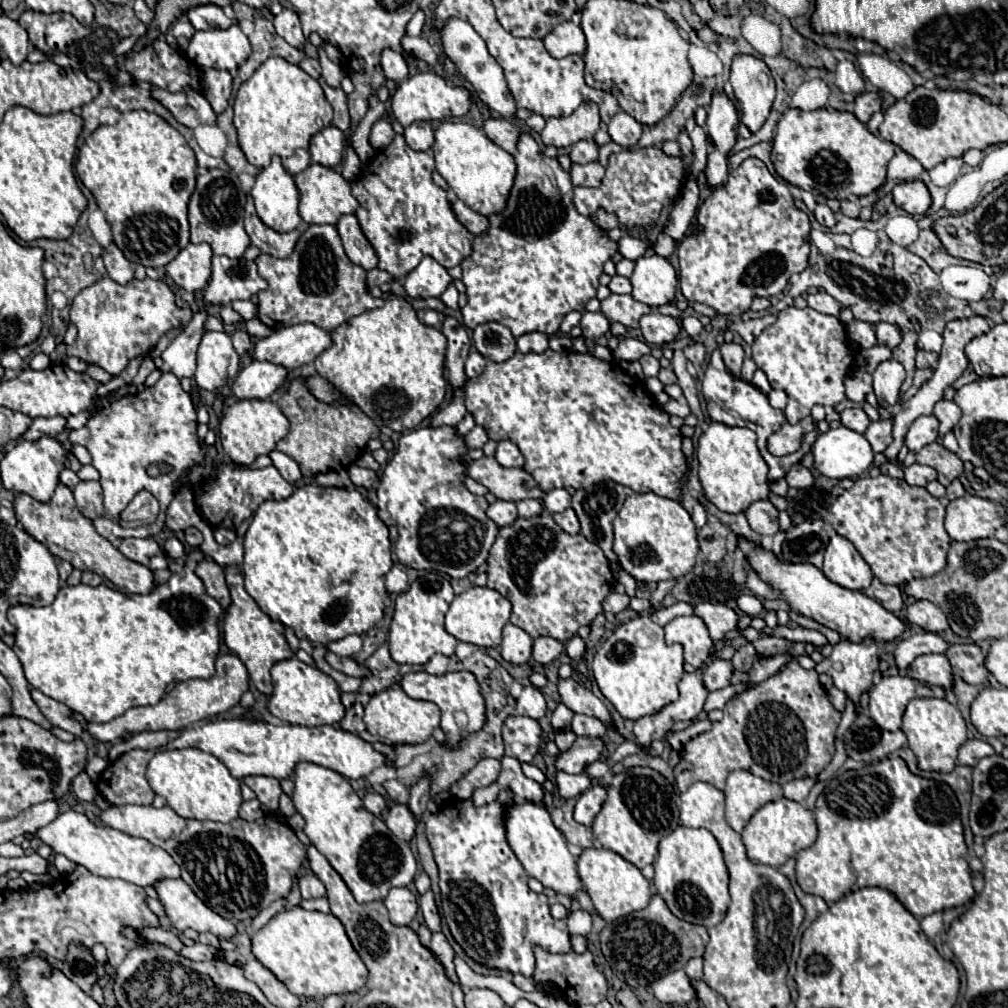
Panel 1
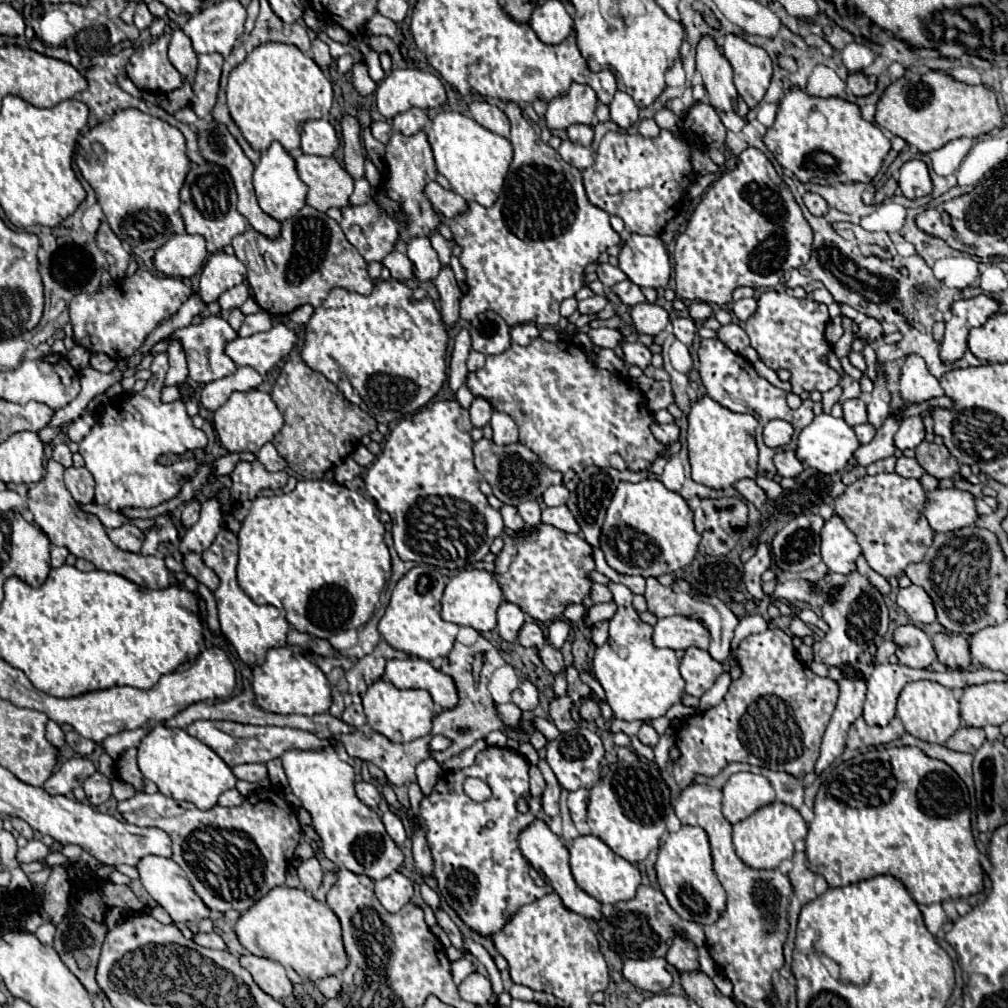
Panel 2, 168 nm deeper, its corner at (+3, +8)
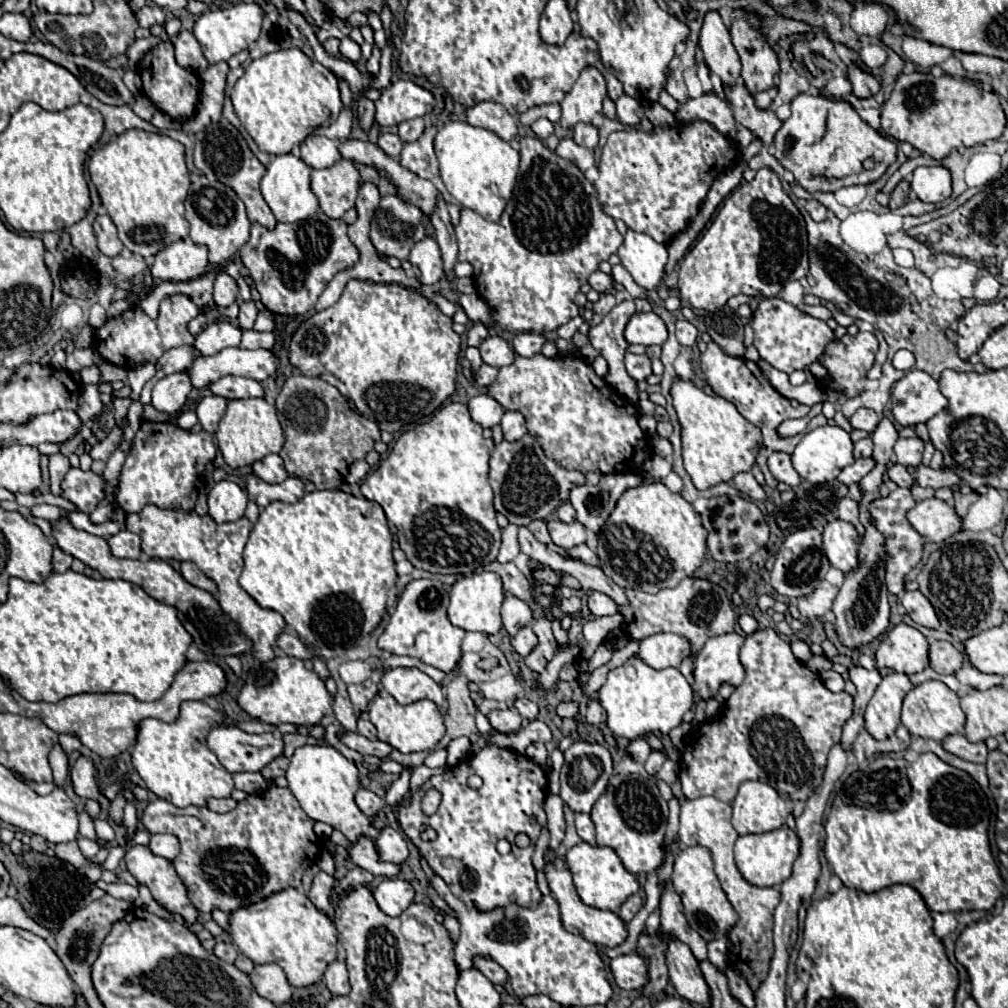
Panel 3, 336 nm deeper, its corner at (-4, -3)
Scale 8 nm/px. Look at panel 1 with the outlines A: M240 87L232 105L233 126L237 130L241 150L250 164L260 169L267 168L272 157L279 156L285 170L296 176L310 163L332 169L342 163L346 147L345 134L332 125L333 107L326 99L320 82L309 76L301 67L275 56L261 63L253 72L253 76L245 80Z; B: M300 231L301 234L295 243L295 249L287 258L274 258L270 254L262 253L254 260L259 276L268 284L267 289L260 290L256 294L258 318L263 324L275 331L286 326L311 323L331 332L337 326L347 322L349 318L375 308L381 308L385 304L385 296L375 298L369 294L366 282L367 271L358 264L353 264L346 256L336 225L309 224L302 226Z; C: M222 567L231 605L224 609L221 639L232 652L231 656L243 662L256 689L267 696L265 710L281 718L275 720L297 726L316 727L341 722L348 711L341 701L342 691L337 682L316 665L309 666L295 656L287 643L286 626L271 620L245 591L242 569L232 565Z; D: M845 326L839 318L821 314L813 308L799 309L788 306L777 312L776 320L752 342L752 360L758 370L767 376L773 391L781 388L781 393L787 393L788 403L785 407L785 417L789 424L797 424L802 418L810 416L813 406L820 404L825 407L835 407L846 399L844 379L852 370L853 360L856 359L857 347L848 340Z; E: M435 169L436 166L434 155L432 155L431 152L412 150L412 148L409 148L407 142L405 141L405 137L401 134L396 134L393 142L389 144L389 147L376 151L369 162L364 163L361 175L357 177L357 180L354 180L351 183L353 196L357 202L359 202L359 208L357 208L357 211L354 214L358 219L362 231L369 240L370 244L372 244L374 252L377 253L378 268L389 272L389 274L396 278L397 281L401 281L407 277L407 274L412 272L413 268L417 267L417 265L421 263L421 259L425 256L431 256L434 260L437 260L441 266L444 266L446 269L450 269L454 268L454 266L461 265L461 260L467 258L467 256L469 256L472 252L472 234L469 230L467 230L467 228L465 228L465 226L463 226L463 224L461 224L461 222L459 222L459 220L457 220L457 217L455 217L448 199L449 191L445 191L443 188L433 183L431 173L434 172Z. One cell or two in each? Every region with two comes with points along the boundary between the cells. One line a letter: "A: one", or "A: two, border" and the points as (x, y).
A: two, border (331, 125), (323, 127), (308, 141), (308, 153), (312, 162)
B: one
C: two, border (294, 655), (286, 659), (280, 659), (270, 668), (272, 689), (268, 697)
D: one
E: one

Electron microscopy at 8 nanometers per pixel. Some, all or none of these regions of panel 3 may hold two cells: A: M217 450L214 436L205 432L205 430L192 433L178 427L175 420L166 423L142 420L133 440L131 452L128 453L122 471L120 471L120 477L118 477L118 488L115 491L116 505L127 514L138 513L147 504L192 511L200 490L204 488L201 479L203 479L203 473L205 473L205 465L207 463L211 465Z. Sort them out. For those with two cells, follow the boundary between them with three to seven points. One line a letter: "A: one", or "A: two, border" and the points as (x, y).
A: one

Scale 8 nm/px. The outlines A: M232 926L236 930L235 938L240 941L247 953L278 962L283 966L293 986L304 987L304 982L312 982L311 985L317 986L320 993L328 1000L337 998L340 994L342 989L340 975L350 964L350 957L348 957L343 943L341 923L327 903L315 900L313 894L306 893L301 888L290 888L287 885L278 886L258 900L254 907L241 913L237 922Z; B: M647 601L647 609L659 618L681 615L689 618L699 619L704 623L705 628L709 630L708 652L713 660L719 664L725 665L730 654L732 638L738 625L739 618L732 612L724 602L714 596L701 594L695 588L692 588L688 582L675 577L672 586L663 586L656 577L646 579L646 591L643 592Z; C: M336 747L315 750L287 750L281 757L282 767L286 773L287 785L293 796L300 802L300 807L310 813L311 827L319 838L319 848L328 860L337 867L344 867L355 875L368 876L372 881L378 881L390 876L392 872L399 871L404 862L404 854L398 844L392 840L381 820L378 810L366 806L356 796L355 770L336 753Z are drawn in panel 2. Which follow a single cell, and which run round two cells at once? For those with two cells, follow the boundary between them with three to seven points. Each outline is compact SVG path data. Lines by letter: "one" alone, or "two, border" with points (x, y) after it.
A: two, border (339, 976), (326, 975), (314, 984)
B: one
C: one

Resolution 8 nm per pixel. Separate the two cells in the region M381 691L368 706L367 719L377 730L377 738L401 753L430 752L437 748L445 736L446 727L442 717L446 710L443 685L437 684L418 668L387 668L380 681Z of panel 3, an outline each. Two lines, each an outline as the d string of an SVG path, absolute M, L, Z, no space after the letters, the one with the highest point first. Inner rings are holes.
M387 668L381 677L380 688L403 706L429 699L438 705L441 711L447 708L443 685L437 684L418 668Z
M380 691L368 707L366 717L377 730L376 739L389 743L394 750L401 751L401 753L430 752L437 748L439 741L445 736L443 711L429 699L421 699L403 706L397 703L389 693Z

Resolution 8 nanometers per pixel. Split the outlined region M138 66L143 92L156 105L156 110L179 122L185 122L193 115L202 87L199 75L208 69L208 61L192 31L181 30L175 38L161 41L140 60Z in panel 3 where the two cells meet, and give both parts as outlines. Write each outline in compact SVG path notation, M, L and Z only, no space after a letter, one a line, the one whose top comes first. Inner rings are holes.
M181 30L173 38L175 60L181 67L200 75L208 69L208 61L192 31Z
M173 39L161 41L149 51L138 64L138 73L143 83L145 96L156 105L156 110L163 111L175 119L185 122L195 112L202 82L196 72L188 71L175 60Z

